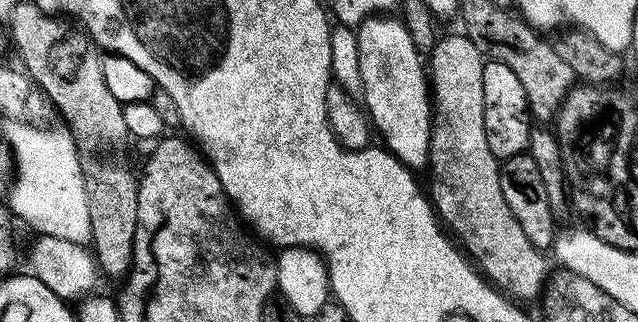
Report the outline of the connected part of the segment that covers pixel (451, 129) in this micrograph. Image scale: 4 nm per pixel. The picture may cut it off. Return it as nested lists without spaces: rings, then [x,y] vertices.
[[[465,33],[447,35],[444,39],[442,36],[436,42],[435,48],[429,52],[429,90],[433,108],[429,144],[429,172],[431,171],[429,198],[435,208],[436,216],[445,224],[446,230],[458,240],[462,250],[474,260],[492,284],[512,300],[538,300],[549,278],[547,259],[543,256],[546,254],[535,247],[533,241],[529,241],[529,237],[525,237],[521,225],[517,225],[517,217],[513,217],[501,193],[499,176],[501,163],[493,157],[489,141],[485,141],[485,89],[481,86],[484,62],[484,55]]]

